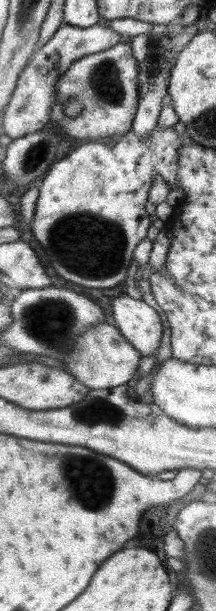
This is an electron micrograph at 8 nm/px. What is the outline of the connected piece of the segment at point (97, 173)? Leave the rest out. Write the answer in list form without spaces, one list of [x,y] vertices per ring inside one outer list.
[[[156,126],[145,140],[130,130],[112,148],[105,143],[91,141],[75,148],[69,156],[55,161],[48,168],[39,186],[30,228],[61,278],[85,288],[113,288],[125,280],[128,266],[134,260],[135,247],[145,240],[147,229],[154,219],[145,210],[153,177],[161,175],[169,186],[177,186],[178,150],[187,142],[188,138],[179,137],[173,126]]]

